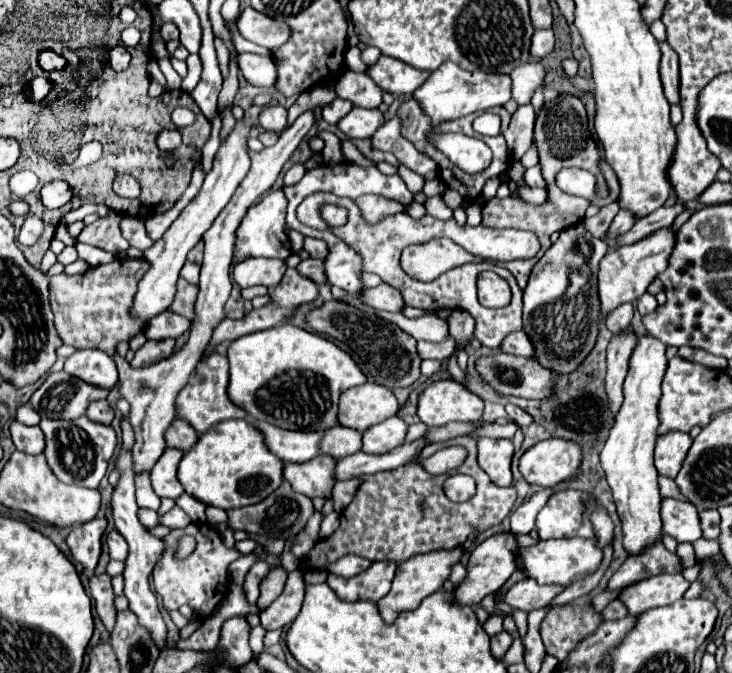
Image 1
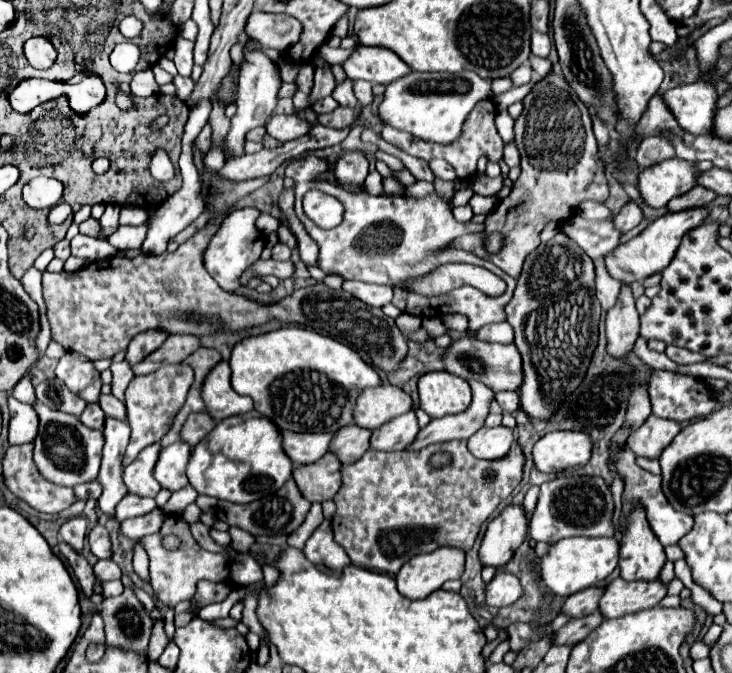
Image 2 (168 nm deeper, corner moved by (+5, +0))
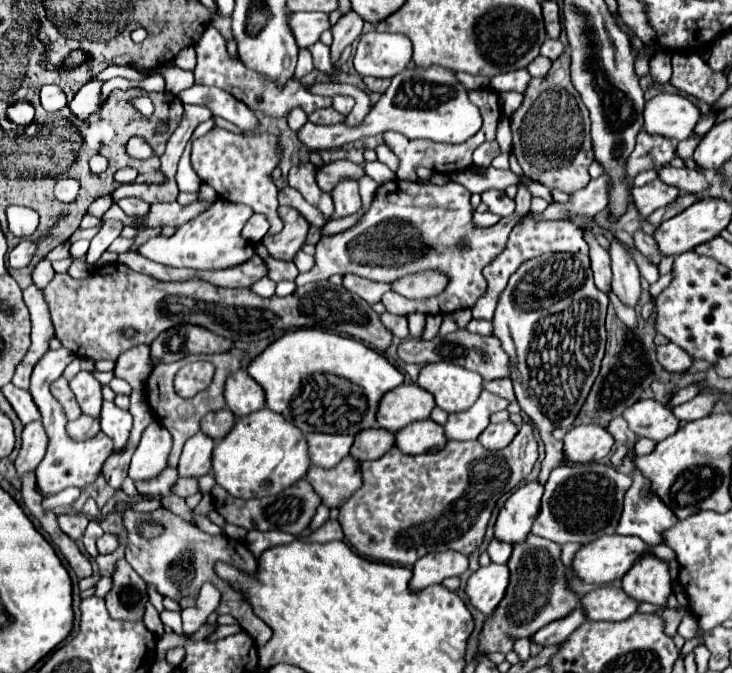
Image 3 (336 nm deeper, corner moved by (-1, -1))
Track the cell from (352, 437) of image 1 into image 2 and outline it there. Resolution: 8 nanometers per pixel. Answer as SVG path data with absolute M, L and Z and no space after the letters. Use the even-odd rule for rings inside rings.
M344 426L340 428L330 442L330 452L340 458L342 464L352 464L360 460L360 456L368 450L370 430L364 430L360 426Z

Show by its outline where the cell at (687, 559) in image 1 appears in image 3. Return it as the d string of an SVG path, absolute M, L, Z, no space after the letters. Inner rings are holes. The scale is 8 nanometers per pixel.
M666 607L666 611L662 611L662 613L660 613L660 617L664 619L664 633L666 633L666 635L670 635L670 637L674 637L674 635L676 635L676 629L678 629L680 619L682 619L686 613L688 613L688 609L686 609L686 607L684 607L684 609L680 609L680 611L676 611L676 609L668 609L668 607Z

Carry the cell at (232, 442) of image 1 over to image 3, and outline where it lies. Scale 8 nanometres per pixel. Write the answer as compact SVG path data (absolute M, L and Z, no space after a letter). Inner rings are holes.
M268 407L236 419L232 431L214 447L214 477L216 483L240 499L254 499L280 493L300 481L310 467L306 437L296 425L290 425L280 413Z

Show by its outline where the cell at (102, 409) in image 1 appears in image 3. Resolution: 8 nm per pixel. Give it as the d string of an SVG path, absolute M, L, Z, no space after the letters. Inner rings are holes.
M80 415L76 421L68 421L66 431L74 441L84 441L84 439L94 437L100 431L100 425L98 425L98 419Z

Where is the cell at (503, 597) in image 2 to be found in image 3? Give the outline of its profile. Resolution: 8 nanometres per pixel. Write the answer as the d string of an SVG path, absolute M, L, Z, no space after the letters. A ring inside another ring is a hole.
M490 563L488 567L480 567L478 571L474 571L464 587L464 593L468 595L472 607L476 607L484 615L490 615L506 593L508 577L510 575L506 565L496 563Z

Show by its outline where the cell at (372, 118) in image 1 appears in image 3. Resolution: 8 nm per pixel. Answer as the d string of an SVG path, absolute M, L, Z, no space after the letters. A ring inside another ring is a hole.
M332 107L328 109L318 109L314 113L308 115L308 121L310 123L316 123L316 125L334 125L334 123L342 123L346 117L340 115L338 111L334 111Z

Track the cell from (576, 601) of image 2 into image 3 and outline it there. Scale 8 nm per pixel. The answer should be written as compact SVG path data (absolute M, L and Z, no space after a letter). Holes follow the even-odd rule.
M576 607L568 617L558 619L546 627L542 627L540 631L536 631L532 635L532 641L540 647L548 647L548 645L558 645L564 641L564 637L568 637L572 633L572 629L578 629L578 625L582 625L582 621L588 621L586 615L582 613L580 607Z

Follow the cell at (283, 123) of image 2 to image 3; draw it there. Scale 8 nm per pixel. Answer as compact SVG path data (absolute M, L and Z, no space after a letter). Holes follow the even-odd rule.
M430 67L430 69L414 69L414 71L402 71L392 79L392 85L386 89L386 93L380 97L380 101L372 107L372 111L364 117L364 121L356 127L350 127L346 123L336 125L314 125L306 123L298 137L304 145L308 145L314 151L322 149L336 149L346 143L372 137L384 131L398 131L410 139L432 139L440 143L462 143L468 137L476 135L482 127L480 111L474 103L468 99L468 91L460 81L454 77L454 71L442 69L442 67Z

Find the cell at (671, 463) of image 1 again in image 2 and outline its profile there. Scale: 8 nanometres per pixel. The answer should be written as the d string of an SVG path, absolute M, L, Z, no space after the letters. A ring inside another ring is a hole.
M654 414L640 426L630 438L628 438L628 448L636 456L644 458L660 458L664 448L672 444L674 436L680 432L680 424L672 420L660 420Z

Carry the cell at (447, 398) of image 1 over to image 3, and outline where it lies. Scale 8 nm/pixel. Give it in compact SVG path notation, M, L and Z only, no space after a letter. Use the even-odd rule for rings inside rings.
M430 363L420 369L418 385L430 391L446 413L460 413L474 405L484 379L478 373L450 363Z

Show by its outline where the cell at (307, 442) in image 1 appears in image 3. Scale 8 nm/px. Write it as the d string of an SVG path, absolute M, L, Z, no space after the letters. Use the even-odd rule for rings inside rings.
M310 433L310 435L306 435L306 441L308 441L312 465L332 469L334 465L338 465L350 453L354 437L350 437L350 435Z

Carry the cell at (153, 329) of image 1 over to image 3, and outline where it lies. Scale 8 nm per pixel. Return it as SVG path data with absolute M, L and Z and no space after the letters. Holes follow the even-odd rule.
M136 345L122 353L114 365L114 377L120 377L132 385L132 389L142 389L146 385L146 377L150 377L150 369L154 369L150 361L150 347Z

